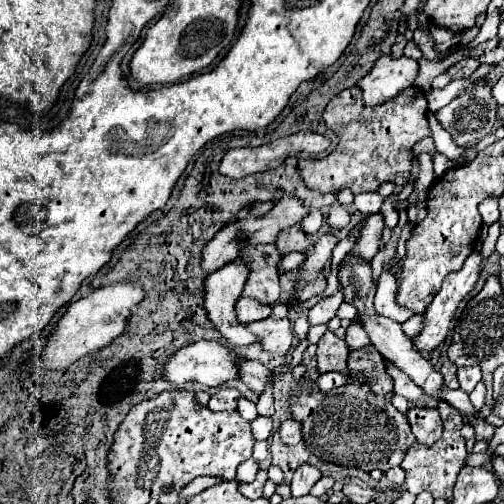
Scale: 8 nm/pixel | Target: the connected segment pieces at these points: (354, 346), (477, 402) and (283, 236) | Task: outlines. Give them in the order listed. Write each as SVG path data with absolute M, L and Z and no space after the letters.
M351 323L351 327L347 329L347 335L345 335L345 341L347 341L347 345L349 345L351 351L357 351L357 349L363 349L363 347L371 345L369 335L357 323Z
M479 381L477 383L477 387L471 391L471 403L477 407L477 409L481 409L483 405L485 405L485 391L487 391L487 387L485 387L485 383L483 381Z
M295 223L295 225L279 231L275 245L281 255L287 255L291 251L309 251L309 237L301 229L301 223Z

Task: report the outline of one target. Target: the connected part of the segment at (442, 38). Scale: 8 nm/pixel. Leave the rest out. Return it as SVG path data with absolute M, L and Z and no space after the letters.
M430 25L429 32L433 37L433 43L435 43L435 51L439 53L445 53L447 49L451 49L453 45L459 43L459 35L451 35L445 28Z

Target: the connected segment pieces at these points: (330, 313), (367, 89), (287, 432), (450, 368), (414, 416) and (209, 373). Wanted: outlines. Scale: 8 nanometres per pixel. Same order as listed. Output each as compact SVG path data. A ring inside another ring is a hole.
M339 287L339 291L335 295L329 295L329 297L321 297L321 301L309 309L309 327L313 325L319 325L319 323L325 323L325 321L331 321L337 313L337 307L343 303L343 289Z
M381 57L371 69L371 73L363 77L357 85L363 89L363 101L367 105L379 105L413 87L417 73L419 63L415 59Z
M289 419L289 421L281 423L279 435L281 435L285 445L297 445L303 439L303 435L301 435L301 423L295 421L295 419Z
M445 361L441 365L441 373L443 373L445 381L447 381L447 387L451 387L451 389L459 387L459 383L457 383L457 367L455 367L453 361Z
M411 407L407 411L407 421L411 425L411 431L415 435L415 439L423 445L433 445L439 439L441 433L441 417L437 409L429 409L429 407Z
M197 341L197 343L191 343L191 345L179 349L169 359L165 373L163 373L163 379L167 379L173 385L197 381L207 387L219 387L231 379L239 379L239 361L241 361L241 357L233 349L229 349L217 341Z

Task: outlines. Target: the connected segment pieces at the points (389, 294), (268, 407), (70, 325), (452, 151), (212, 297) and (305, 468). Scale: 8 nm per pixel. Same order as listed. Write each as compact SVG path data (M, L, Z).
M401 261L391 263L391 265L387 265L383 269L381 279L379 279L379 285L377 285L377 293L375 293L375 309L383 317L389 317L389 319L393 319L397 323L405 323L415 313L411 309L407 309L407 307L397 305L397 301L395 301L397 283L395 283L395 277L391 275L391 269L397 269L397 267L401 267Z
M267 385L265 393L261 393L261 397L259 397L259 401L257 401L257 411L259 411L259 415L265 415L265 417L271 417L271 415L275 413L275 409L273 409L273 389L271 389L271 385Z
M125 281L125 283L113 283L107 287L99 287L89 297L83 297L67 309L63 319L59 321L57 329L47 341L45 351L41 353L43 365L47 369L67 369L73 361L81 359L83 355L107 347L115 337L119 337L125 327L129 317L133 315L133 307L137 307L145 297L145 291L139 283Z
M428 115L428 122L432 132L432 138L438 152L454 161L462 156L469 148L459 147L451 135L445 131L434 115Z
M231 261L227 263L225 267L217 269L215 273L211 273L205 281L205 307L207 307L207 313L209 313L209 321L215 325L215 329L229 341L233 343L235 347L241 347L241 345L251 345L251 343L257 343L259 337L255 337L243 323L239 323L237 315L235 315L235 305L243 293L243 287L245 287L245 281L247 281L247 275L249 275L249 267L245 261Z
M301 465L291 481L291 493L293 497L301 497L301 495L309 495L311 487L321 479L321 471L311 467L311 465Z

